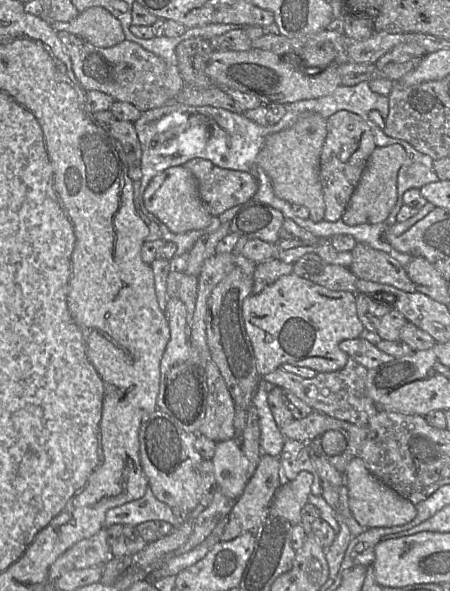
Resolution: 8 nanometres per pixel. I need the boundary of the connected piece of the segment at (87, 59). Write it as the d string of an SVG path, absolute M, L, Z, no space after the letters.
M58 27L58 37L72 62L73 72L85 91L100 91L115 101L133 104L145 112L169 104L184 86L178 67L164 61L135 42L125 39L121 43L101 48Z

